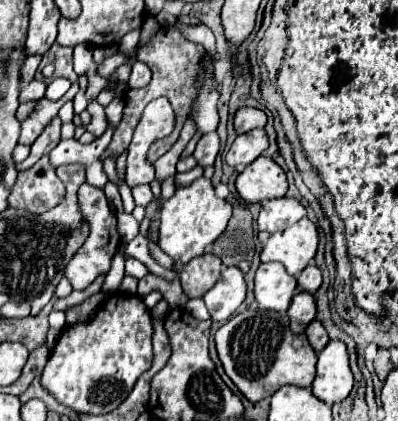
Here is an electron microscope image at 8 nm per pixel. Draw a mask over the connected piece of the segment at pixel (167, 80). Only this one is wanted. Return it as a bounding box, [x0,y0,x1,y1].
[101,26,205,162]

